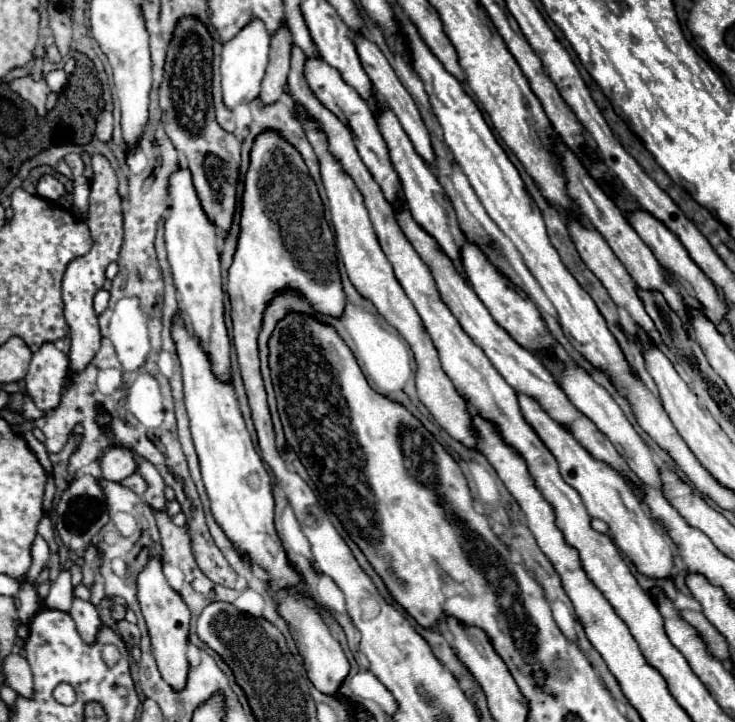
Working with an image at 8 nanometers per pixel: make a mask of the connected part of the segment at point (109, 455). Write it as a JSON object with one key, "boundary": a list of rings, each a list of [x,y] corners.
{"boundary":[[[111,447],[101,459],[101,479],[123,481],[129,475],[137,473],[135,455],[127,447]]]}

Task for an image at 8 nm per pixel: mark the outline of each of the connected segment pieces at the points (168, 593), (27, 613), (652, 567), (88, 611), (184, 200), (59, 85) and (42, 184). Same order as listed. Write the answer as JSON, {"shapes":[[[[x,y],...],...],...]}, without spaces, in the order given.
{"shapes":[[[[151,557],[143,571],[137,575],[137,599],[141,605],[141,613],[147,621],[151,645],[155,647],[155,661],[163,675],[163,679],[177,691],[185,687],[189,661],[187,661],[187,635],[189,635],[189,609],[181,595],[167,583],[161,561]]],[[[23,583],[19,589],[19,601],[21,601],[21,613],[19,619],[21,623],[29,623],[31,615],[35,615],[35,611],[39,611],[39,593],[37,593],[37,585],[35,583]]],[[[517,393],[517,401],[519,401],[519,407],[521,407],[521,413],[523,413],[525,421],[535,429],[539,439],[553,453],[553,457],[559,463],[561,477],[565,479],[565,483],[569,483],[573,489],[577,489],[577,493],[581,495],[589,515],[597,517],[597,519],[601,519],[601,521],[605,521],[609,525],[609,531],[611,531],[611,537],[613,537],[615,545],[625,555],[629,555],[633,559],[635,567],[641,573],[657,577],[657,579],[659,577],[669,577],[671,569],[675,565],[673,543],[671,543],[671,539],[667,539],[667,535],[661,533],[661,529],[647,515],[645,507],[631,493],[631,489],[627,487],[627,483],[621,477],[621,473],[617,469],[613,469],[611,465],[595,459],[571,435],[571,431],[567,431],[563,425],[555,423],[555,419],[551,419],[547,415],[547,411],[543,411],[543,407],[539,407],[539,403],[535,403],[535,399],[531,399],[529,395],[519,395]]],[[[75,599],[69,615],[73,617],[81,639],[85,643],[93,645],[97,641],[97,633],[101,629],[101,619],[97,615],[95,605],[93,603],[87,603],[87,601],[81,601],[81,599]]],[[[179,167],[169,177],[169,201],[171,215],[165,219],[165,243],[167,255],[177,287],[179,309],[189,321],[195,337],[201,341],[205,351],[213,361],[213,373],[219,379],[231,379],[229,375],[229,337],[223,321],[223,289],[221,289],[221,265],[217,251],[217,235],[215,225],[203,211],[199,203],[199,195],[193,187],[191,171],[187,167]]],[[[55,69],[55,71],[51,71],[45,79],[47,79],[47,85],[51,87],[51,91],[59,93],[59,91],[65,87],[65,83],[67,83],[69,75],[67,75],[63,69]]],[[[45,175],[45,177],[39,179],[39,185],[37,185],[37,195],[39,197],[43,197],[47,201],[57,201],[63,193],[65,193],[65,189],[55,177]]]]}

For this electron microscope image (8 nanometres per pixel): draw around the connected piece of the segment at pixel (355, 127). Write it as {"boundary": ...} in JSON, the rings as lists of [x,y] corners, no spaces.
{"boundary":[[[319,53],[305,59],[305,73],[303,75],[305,75],[305,81],[307,81],[309,89],[321,101],[321,105],[327,107],[331,113],[335,113],[337,119],[353,131],[353,141],[355,141],[355,147],[357,147],[363,163],[369,167],[373,179],[381,185],[381,191],[383,191],[385,199],[391,205],[397,205],[399,191],[401,191],[399,177],[397,177],[397,173],[395,173],[395,169],[389,161],[389,151],[387,151],[387,145],[385,145],[385,141],[379,133],[375,113],[371,111],[371,107],[367,107],[367,103],[363,103],[363,99],[359,99],[359,93],[351,85],[343,83],[343,77],[339,75],[339,71],[335,71],[335,67],[331,67]]]}

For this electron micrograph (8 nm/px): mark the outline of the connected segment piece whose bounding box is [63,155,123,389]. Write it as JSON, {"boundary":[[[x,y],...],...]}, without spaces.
{"boundary":[[[95,155],[93,161],[93,179],[91,179],[91,195],[89,195],[89,217],[87,225],[93,237],[93,247],[87,255],[69,263],[63,275],[63,303],[65,303],[65,319],[71,329],[71,349],[69,349],[69,375],[65,379],[65,389],[71,387],[71,379],[83,371],[99,351],[101,335],[97,325],[97,315],[93,311],[93,297],[105,283],[105,269],[111,261],[117,261],[119,249],[123,243],[123,207],[121,197],[117,193],[117,175],[111,169],[109,161],[101,155]]]}

